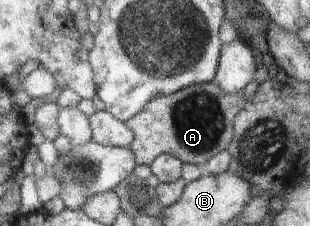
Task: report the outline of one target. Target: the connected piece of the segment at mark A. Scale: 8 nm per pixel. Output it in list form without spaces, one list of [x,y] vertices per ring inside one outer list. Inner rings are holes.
[[[213,82],[187,86],[169,97],[151,99],[143,108],[126,121],[135,139],[129,149],[137,165],[151,165],[161,154],[178,157],[183,164],[205,167],[217,153],[227,150],[234,134],[234,119],[245,106],[247,97],[242,93],[227,95]]]

